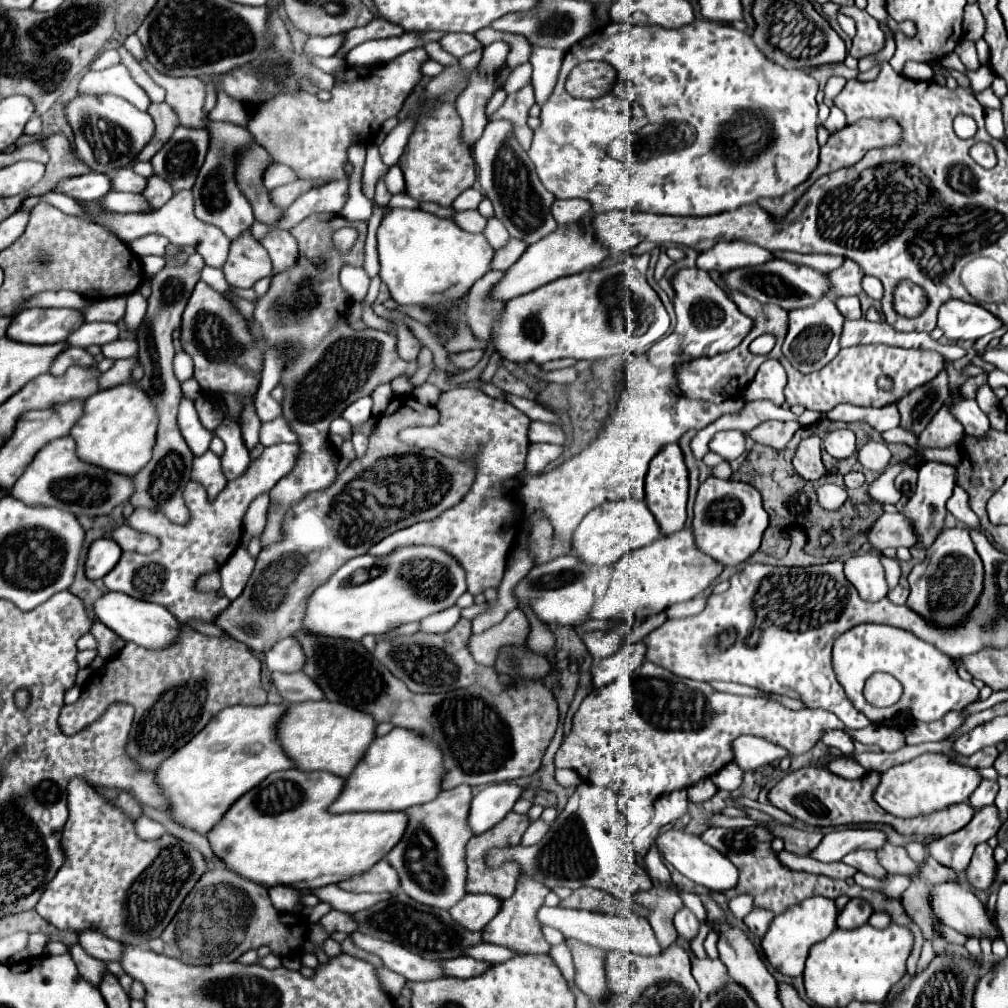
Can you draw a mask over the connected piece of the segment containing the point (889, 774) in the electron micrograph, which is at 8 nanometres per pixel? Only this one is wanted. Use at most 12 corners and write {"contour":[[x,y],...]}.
{"contour":[[922,753],[882,773],[874,801],[916,817],[968,801],[978,769]]}

